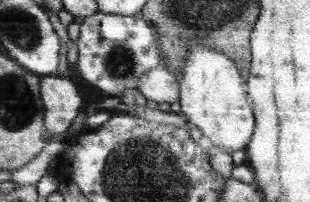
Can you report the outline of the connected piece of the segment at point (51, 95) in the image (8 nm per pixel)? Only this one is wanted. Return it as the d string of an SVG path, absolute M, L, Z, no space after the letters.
M42 76L41 97L45 103L45 122L53 138L65 133L77 115L84 111L83 94L69 77Z

